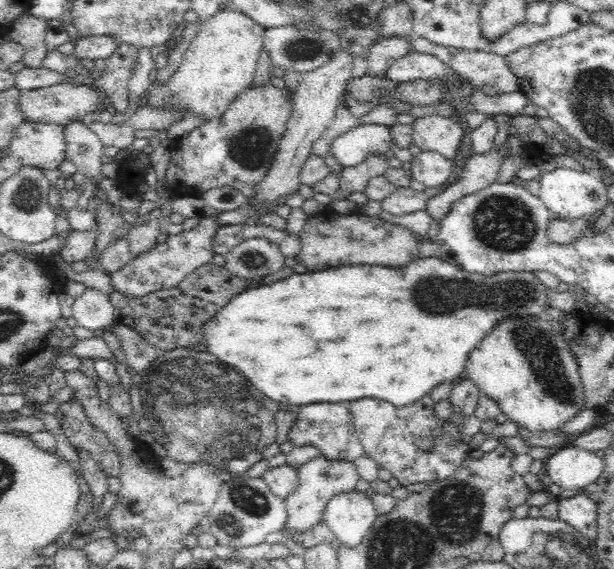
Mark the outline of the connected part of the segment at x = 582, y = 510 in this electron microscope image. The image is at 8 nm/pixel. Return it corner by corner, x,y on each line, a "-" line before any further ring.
579,491
570,498
557,500
559,502
559,519
568,522
570,526
594,543
597,538
598,506
592,501
592,498

